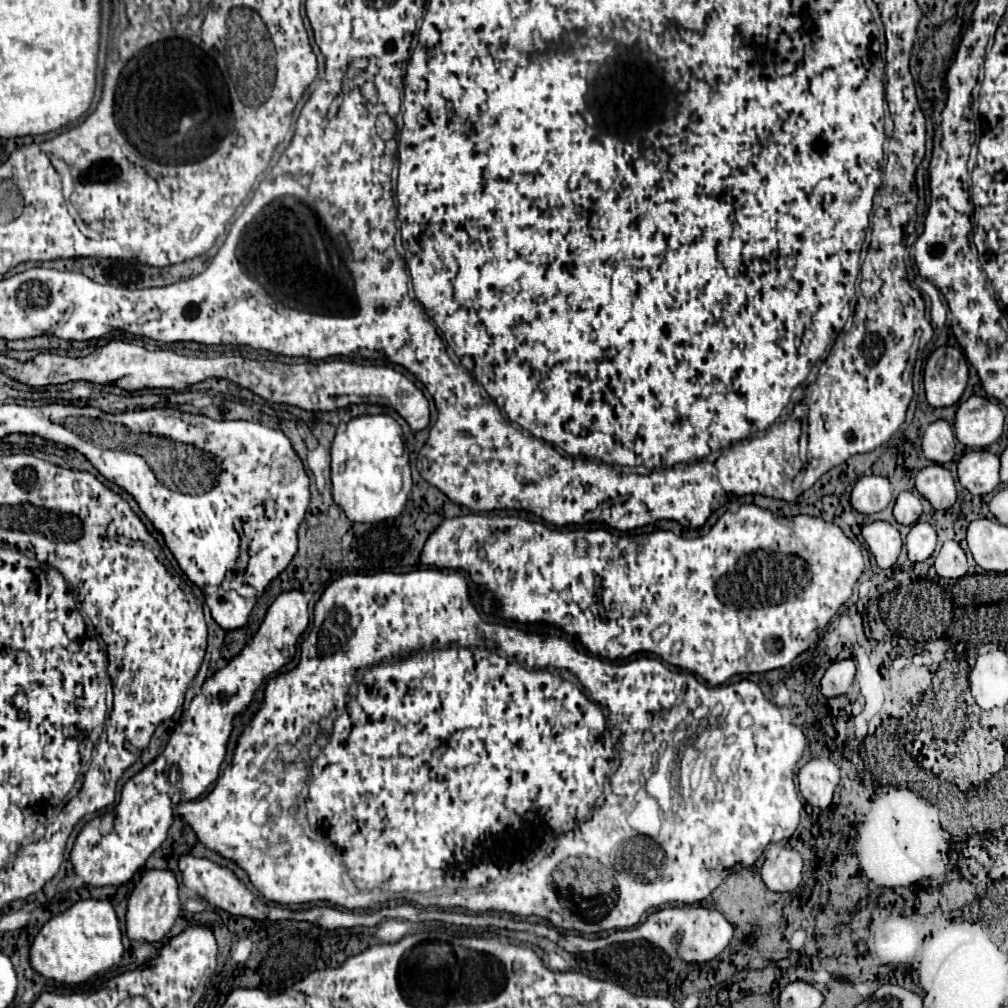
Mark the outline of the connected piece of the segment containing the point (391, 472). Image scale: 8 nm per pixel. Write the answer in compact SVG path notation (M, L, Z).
M386 414L352 418L344 426L344 430L336 432L330 454L332 454L332 496L334 502L346 512L346 516L352 522L380 522L386 518L396 518L402 512L412 490L412 476L408 452L404 450L402 430L394 418Z

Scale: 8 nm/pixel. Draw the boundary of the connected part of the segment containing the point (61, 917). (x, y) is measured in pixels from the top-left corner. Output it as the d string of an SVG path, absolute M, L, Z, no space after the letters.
M80 900L66 912L50 918L34 936L30 946L30 966L48 980L80 984L90 976L122 960L122 932L114 906L108 900Z

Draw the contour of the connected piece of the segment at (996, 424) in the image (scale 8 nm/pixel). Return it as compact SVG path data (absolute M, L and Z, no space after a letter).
M970 396L956 410L954 432L956 438L974 450L984 450L1002 436L1004 412L998 402L982 396Z

